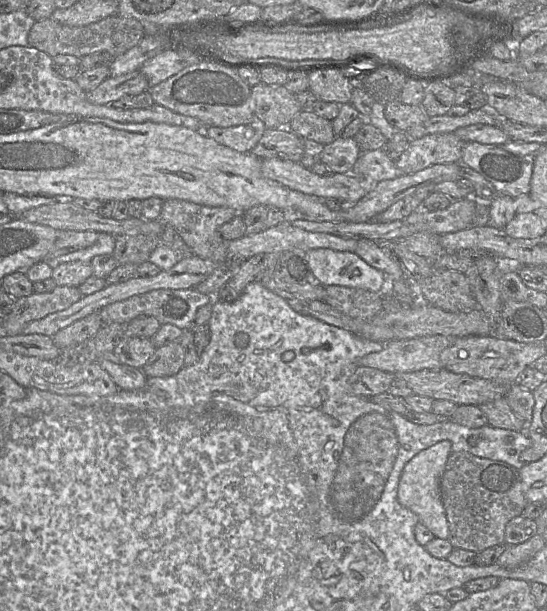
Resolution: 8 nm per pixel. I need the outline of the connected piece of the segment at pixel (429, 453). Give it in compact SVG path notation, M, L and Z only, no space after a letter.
M448 440L440 441L417 453L404 466L397 493L399 503L415 513L419 523L424 524L434 537L441 539L448 539L449 537L448 521L441 500L440 484L450 454L451 443Z

